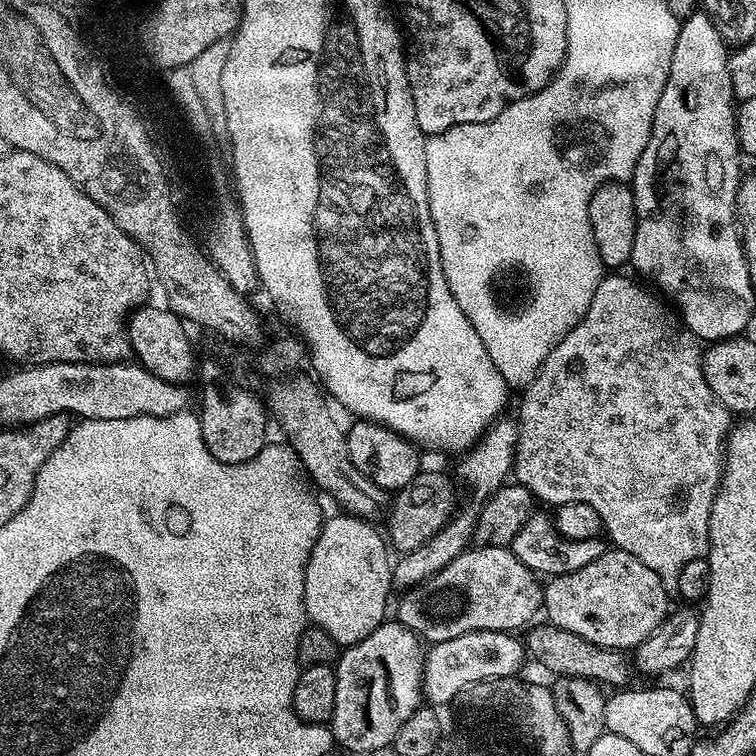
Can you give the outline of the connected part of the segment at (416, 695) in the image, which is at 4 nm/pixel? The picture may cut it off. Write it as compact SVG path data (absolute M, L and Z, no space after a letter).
M385 622L376 627L369 636L362 638L362 642L349 644L341 651L340 659L334 665L338 690L334 694L334 714L330 721L333 741L339 747L341 744L348 752L376 752L379 748L387 749L391 745L394 734L398 734L402 722L406 722L406 718L410 718L410 714L414 714L414 710L421 707L422 704L422 683L424 681L424 658L426 652L423 647L421 649L420 647L422 647L420 637L415 636L406 626L402 626L399 622Z

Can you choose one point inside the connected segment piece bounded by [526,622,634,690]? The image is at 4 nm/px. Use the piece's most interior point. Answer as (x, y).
(567, 656)

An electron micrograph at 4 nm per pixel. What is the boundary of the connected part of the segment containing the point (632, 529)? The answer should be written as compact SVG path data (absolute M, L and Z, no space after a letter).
M624 274L605 275L598 290L594 290L594 298L590 298L590 306L578 322L578 326L574 326L574 330L570 330L570 334L566 334L566 338L562 338L562 342L558 342L554 350L550 350L534 382L530 382L530 386L523 389L524 401L520 404L520 416L518 415L520 438L516 443L514 480L526 490L530 490L539 503L541 500L544 504L559 506L566 502L586 502L586 506L594 506L594 510L598 510L598 518L606 536L608 532L607 539L612 539L611 543L623 552L634 554L638 562L646 562L646 566L650 566L650 570L658 574L664 587L672 590L675 589L678 574L682 572L682 566L686 566L686 562L707 557L710 514L724 479L726 445L734 424L734 416L714 394L714 390L710 390L710 382L706 382L701 341L696 339L695 334L663 299L655 300L643 288L643 283L635 284L634 281L620 275Z

